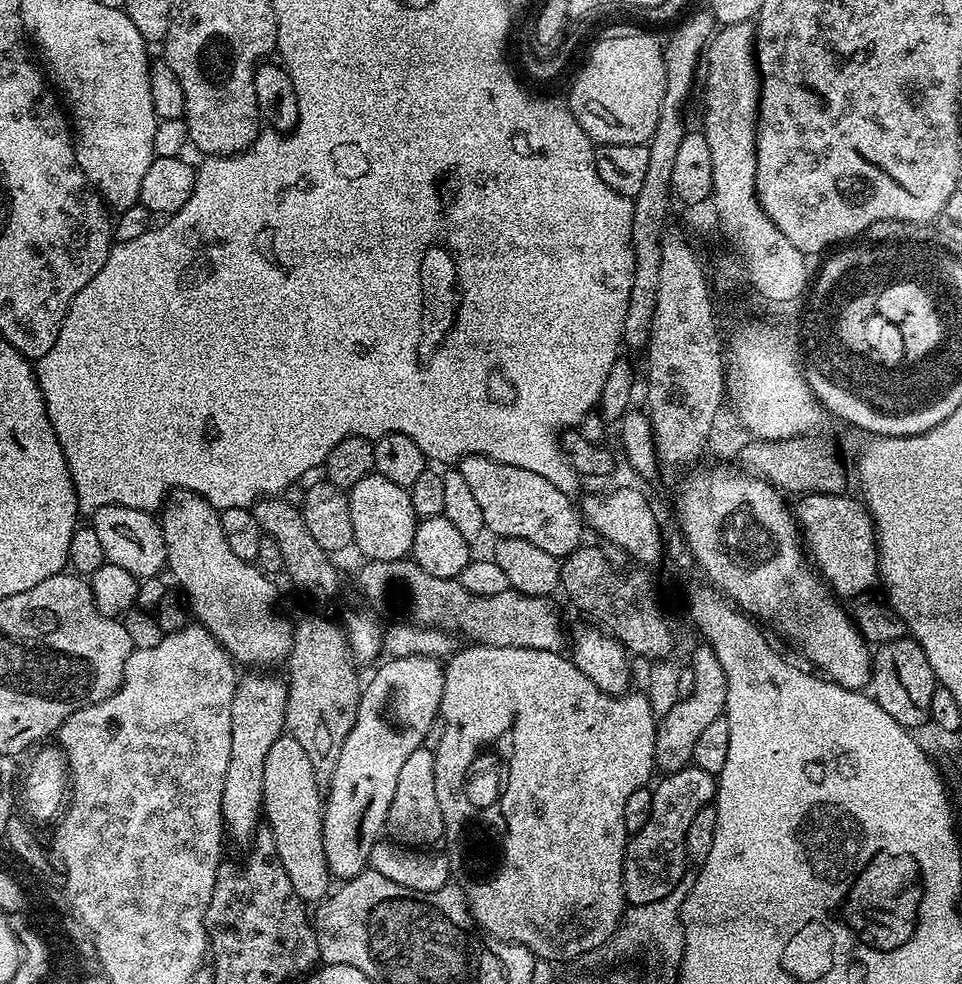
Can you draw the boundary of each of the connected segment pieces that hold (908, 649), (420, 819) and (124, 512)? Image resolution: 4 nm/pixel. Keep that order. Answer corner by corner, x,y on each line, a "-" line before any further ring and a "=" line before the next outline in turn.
907,635
894,642
886,642
875,649
872,658
872,678
870,695
873,700
894,718
903,728
917,730
931,721
930,701
934,699
937,688
936,675
926,658
926,650
917,640
=
423,746
414,750
410,758
406,758
401,772
398,773
398,787
394,789
394,802
390,802
388,811
387,831
392,831
391,839
403,842
408,846
432,846
436,839
444,836
444,819
442,818
442,806
438,806
438,794
434,794
434,766
436,765
436,754
426,750
=
102,506
97,512
91,513
90,527
98,534
102,542
105,561
114,566
122,566
122,570
130,570
137,578
160,576
168,562
168,551
164,535
160,529
160,521
153,513
134,510
130,506

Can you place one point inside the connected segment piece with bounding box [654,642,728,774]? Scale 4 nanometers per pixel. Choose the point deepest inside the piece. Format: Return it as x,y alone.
677,731

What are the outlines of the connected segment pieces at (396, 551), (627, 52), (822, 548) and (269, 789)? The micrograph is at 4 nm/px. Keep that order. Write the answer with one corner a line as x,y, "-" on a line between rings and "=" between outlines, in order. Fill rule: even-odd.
375,474
362,478
348,492
350,522
354,522
352,542
368,560
403,560
414,546
414,534
418,518
414,514
414,502
410,502
408,489
=
628,32
625,36
608,36
605,40
600,40
592,48
592,53
588,56
588,61
580,68
580,73
576,76
576,81
572,84
572,89
566,95
568,109
574,114
578,126
596,144
648,144
654,134
654,126
658,126
658,114
662,106
662,94
666,90
666,66
664,65
664,49
661,41
656,41
654,37
647,36
644,32
=
810,492
801,495
797,499
800,501
794,504
796,522
803,543
810,549
811,563
818,566
820,579
840,598
855,598
867,593
868,580
875,581
878,576
876,526
872,523
872,515
855,495
848,495
=
287,734
280,736
278,742
270,746
270,754
266,754
263,813
266,827
272,831
276,857
286,870
286,878
290,878
290,886
294,886
294,894
305,902
323,900
333,887
334,877
328,870
324,849
322,784
314,774
306,750

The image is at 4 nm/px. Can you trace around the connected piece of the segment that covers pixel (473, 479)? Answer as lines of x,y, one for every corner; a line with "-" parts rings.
462,456
458,461
458,470
462,474
462,478
466,478
467,484
470,486
470,491
474,494
474,499
478,501
478,506
482,506
482,518
484,519
484,527
489,533
493,532
493,537
499,538
505,536
506,538
526,538
526,542
538,546
542,550
546,550
546,554
554,554
557,558
569,556
575,548
581,547
580,540
586,533
586,524
582,519
582,512
579,507
572,505
572,500
567,496
565,489
561,485
554,482
546,482
546,478
542,478
542,474
534,474
534,470
522,470
518,466
506,466
502,462
498,462
489,456

